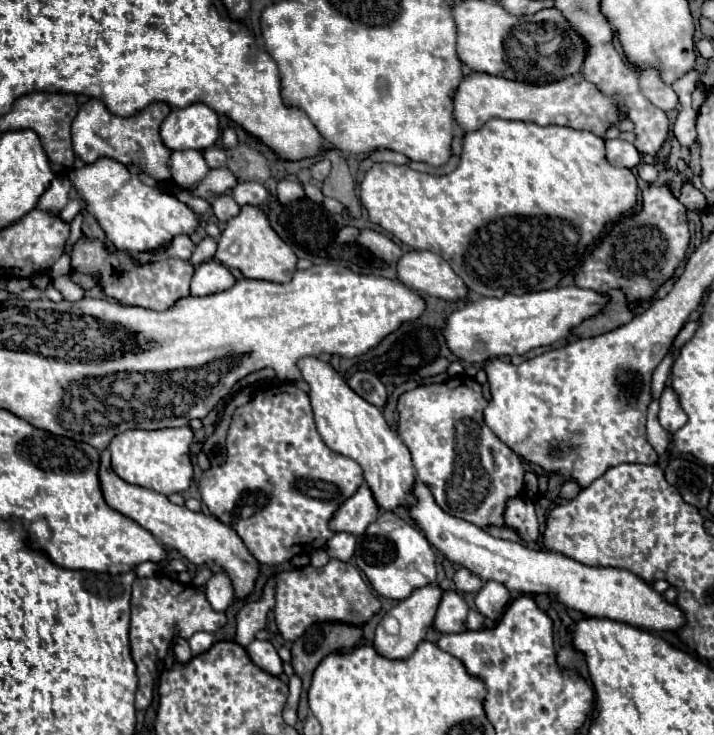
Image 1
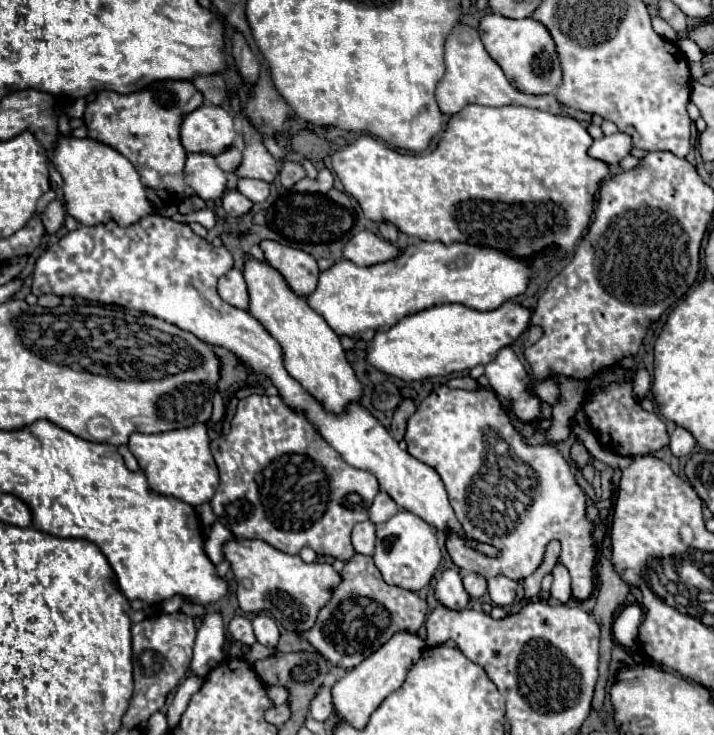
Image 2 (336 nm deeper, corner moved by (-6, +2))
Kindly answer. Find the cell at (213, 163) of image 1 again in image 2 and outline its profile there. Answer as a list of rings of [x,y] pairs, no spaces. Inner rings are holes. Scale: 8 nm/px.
[[[228,147],[228,149],[222,151],[220,155],[216,155],[218,167],[220,167],[222,171],[226,171],[226,173],[234,171],[234,169],[240,165],[240,161],[242,161],[242,153],[240,153],[236,147]]]

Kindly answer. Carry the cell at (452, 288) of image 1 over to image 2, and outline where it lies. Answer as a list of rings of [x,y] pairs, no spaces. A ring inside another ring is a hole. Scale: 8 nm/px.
[[[360,231],[344,245],[344,259],[350,259],[360,267],[370,267],[376,263],[386,263],[388,259],[396,259],[400,251],[402,249],[398,245],[388,243],[370,231]]]

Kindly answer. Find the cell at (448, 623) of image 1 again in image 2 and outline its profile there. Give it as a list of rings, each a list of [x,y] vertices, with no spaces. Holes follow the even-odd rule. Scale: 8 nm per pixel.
[[[452,569],[444,571],[442,577],[438,579],[434,597],[440,605],[454,609],[454,611],[466,609],[468,601],[470,601],[470,595],[462,587],[462,575],[458,571],[452,571]]]

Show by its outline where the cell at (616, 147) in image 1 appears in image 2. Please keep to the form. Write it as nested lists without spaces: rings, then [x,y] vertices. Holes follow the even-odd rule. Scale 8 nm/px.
[[[614,133],[608,137],[596,139],[592,143],[592,147],[588,149],[588,155],[604,161],[608,165],[616,165],[624,157],[628,157],[630,151],[632,151],[632,139],[628,139],[628,135],[624,135],[624,133]]]

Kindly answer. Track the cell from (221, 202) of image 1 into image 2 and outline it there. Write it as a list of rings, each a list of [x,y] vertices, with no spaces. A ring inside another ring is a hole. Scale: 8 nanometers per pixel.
[[[228,191],[222,197],[222,207],[224,207],[226,215],[230,215],[234,219],[240,219],[242,215],[246,215],[252,209],[252,203],[240,191]]]

